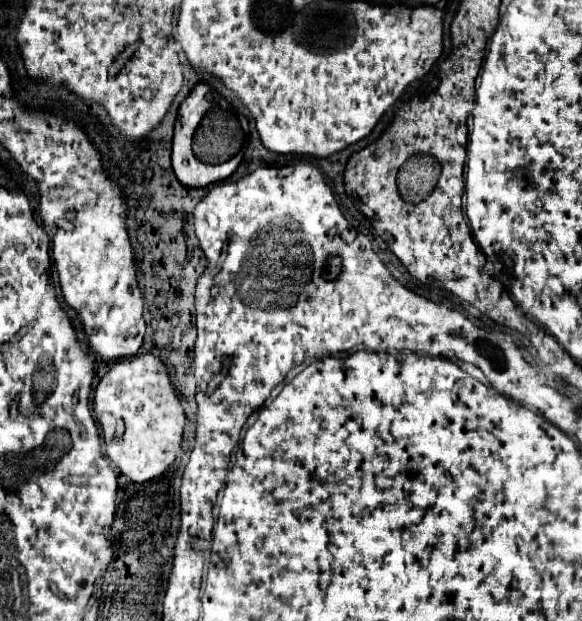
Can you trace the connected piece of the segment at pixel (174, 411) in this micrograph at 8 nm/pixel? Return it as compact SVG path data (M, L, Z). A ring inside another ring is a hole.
M136 354L118 360L96 386L94 412L102 424L108 458L132 482L142 484L162 476L176 460L186 426L186 412L158 356Z

